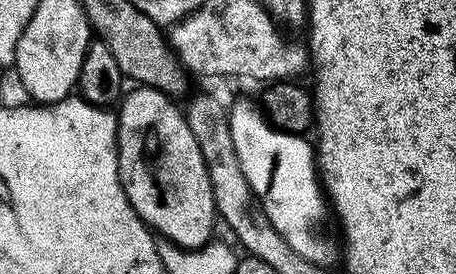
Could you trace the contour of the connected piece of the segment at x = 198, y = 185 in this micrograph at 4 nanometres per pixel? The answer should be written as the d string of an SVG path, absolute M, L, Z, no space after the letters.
M142 85L131 90L122 96L117 107L119 180L125 189L125 197L156 236L168 243L175 243L184 251L196 251L198 247L212 242L217 218L213 189L209 185L209 173L205 169L205 157L201 157L201 149L197 149L197 141L189 129L186 114L181 110L180 104L179 107L175 104L178 102L172 96Z

